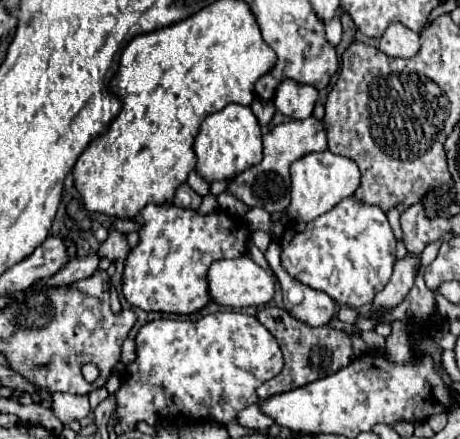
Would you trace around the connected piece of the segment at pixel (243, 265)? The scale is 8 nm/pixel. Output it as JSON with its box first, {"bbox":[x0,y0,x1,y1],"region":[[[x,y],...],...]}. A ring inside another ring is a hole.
{"bbox":[207,255,275,309],"region":[[[241,255],[237,259],[219,259],[215,261],[207,271],[207,283],[209,283],[209,295],[215,303],[223,307],[233,309],[245,309],[251,305],[267,305],[273,299],[275,293],[275,277],[261,269],[253,259],[247,255]]]}

